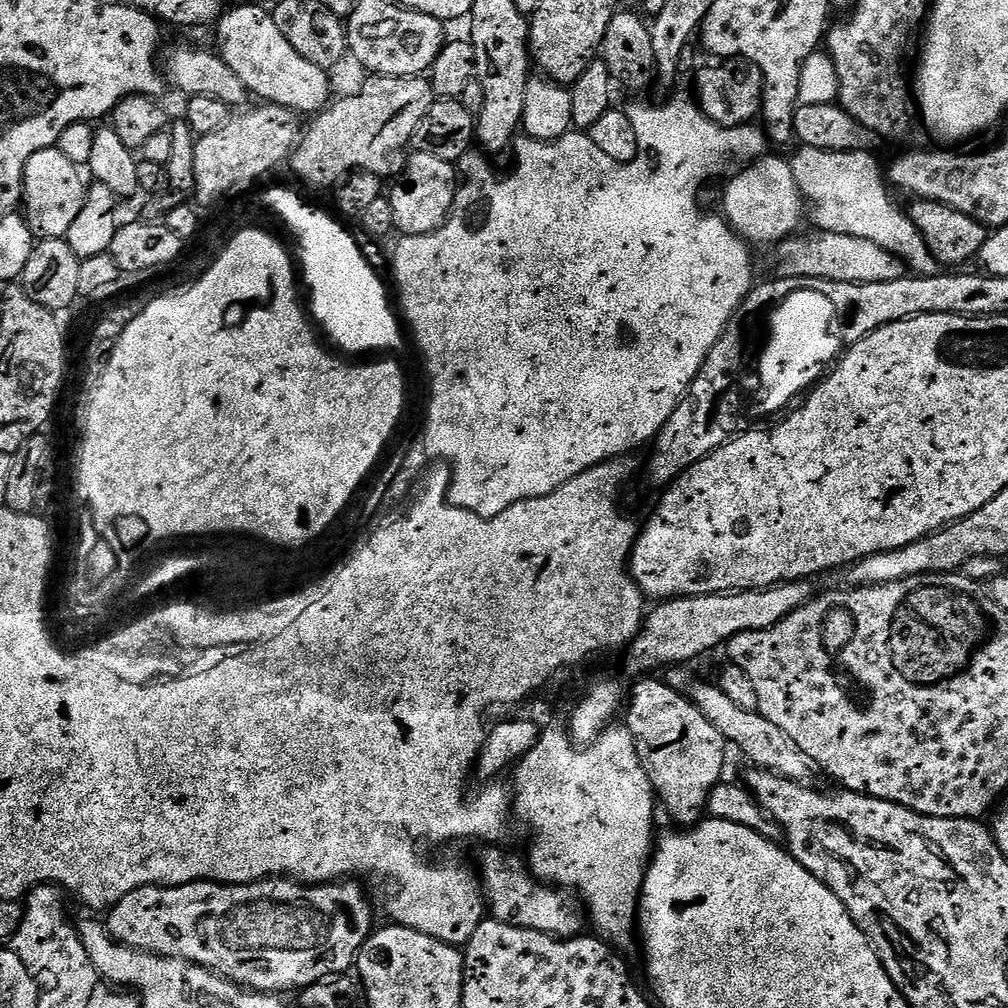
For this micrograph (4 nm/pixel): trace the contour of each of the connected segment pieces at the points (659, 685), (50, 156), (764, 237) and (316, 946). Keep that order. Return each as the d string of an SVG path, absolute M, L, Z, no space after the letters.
M656 678L637 679L640 681L633 686L632 692L630 688L630 695L626 700L626 712L628 708L626 726L636 739L636 749L638 758L642 762L642 770L646 770L650 778L652 791L656 793L659 807L665 808L680 823L677 825L698 824L708 803L710 790L723 779L728 743L722 738L722 734L718 733L718 730L707 721L706 716L698 710L698 706L692 704L685 693L674 690L663 679L652 679Z
M56 146L38 150L38 154L26 162L22 208L33 237L40 240L62 240L67 237L74 218L78 218L84 205L86 183L80 177L80 172L81 169L70 162L70 158L66 158L66 154L62 154Z
M761 158L749 164L727 181L722 215L732 225L733 232L749 245L779 245L797 231L800 219L806 216L806 201L792 173L791 163L784 160Z
M269 878L256 880L253 884L216 884L213 880L195 880L192 884L179 884L173 888L157 886L154 888L139 888L126 898L122 898L107 913L106 927L108 933L118 944L126 944L130 948L139 948L141 952L152 952L156 956L172 956L176 960L191 960L210 972L215 972L243 988L253 992L271 994L287 994L291 988L303 990L329 979L328 975L336 976L339 972L351 969L356 962L360 948L368 941L374 931L372 924L372 904L368 896L359 888L356 882L333 882L330 884L301 884L291 878Z

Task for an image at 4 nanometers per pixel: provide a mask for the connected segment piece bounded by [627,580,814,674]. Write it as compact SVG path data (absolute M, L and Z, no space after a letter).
M789 580L787 584L778 584L775 588L751 588L748 592L719 592L713 596L679 596L677 600L666 600L655 605L656 609L647 613L646 619L641 627L640 635L632 641L628 652L628 668L636 674L652 674L655 668L663 664L668 666L688 666L691 660L712 652L716 647L727 645L734 634L743 632L757 632L766 630L782 618L789 616L794 610L808 603L814 595L808 580Z

